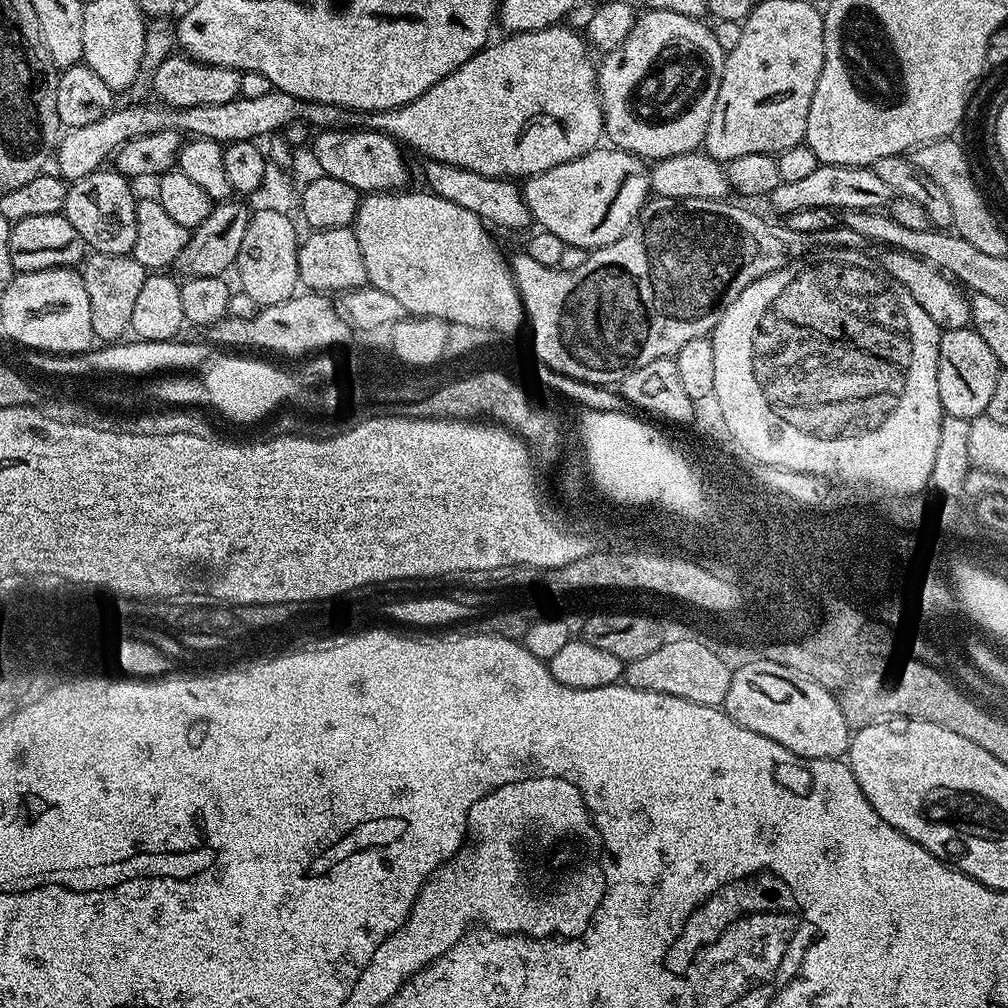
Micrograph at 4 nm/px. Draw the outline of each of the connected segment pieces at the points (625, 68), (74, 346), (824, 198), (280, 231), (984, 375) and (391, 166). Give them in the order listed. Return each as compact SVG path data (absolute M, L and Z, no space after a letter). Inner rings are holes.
M670 10L645 11L630 30L626 42L622 42L622 46L618 46L613 52L607 53L601 59L604 61L599 61L598 64L596 87L600 89L600 105L604 111L604 136L607 139L612 139L609 141L615 147L622 149L624 152L631 152L633 156L641 157L648 162L665 160L678 154L697 151L703 145L704 135L710 122L710 114L714 110L714 102L718 98L718 86L722 82L722 66L724 65L725 55L726 53L721 46L718 46L713 29L704 20L686 18L686 14L674 14Z
M47 268L13 275L2 293L4 332L7 339L49 353L79 354L95 343L83 275L74 268Z
M821 164L818 170L799 182L780 183L772 191L770 203L781 214L806 210L807 208L831 208L833 210L851 210L854 208L887 209L892 203L894 193L882 178L878 178L875 167L859 168L858 166L834 166Z
M256 210L248 217L246 235L242 238L242 247L238 249L238 258L234 273L240 279L239 291L250 294L257 306L286 302L297 295L301 287L298 274L298 235L293 217L275 210Z
M945 328L941 331L938 346L938 398L947 415L967 421L985 415L990 406L994 382L998 382L1001 370L994 358L994 350L986 346L975 328Z
M320 130L315 133L311 141L310 153L317 160L323 175L338 178L338 182L354 186L361 194L399 192L409 187L408 164L403 156L405 153L401 145L384 132Z

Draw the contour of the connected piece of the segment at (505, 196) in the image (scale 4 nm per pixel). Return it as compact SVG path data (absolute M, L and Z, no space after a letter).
M428 160L425 163L424 180L427 191L433 196L441 196L465 210L470 210L485 225L496 228L509 228L512 232L520 232L523 228L531 229L534 221L530 206L524 200L524 194L519 183L499 176L478 174L474 170L466 170L458 166L450 166L446 162Z

